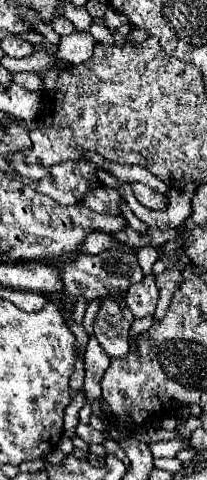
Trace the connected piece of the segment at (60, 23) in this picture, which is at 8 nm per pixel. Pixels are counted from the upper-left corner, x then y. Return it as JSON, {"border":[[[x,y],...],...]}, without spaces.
{"border":[[[63,16],[53,18],[49,24],[51,24],[53,30],[55,30],[57,34],[61,34],[61,36],[67,36],[67,34],[73,34],[73,32],[75,32],[75,26],[73,26],[69,20],[65,20]]]}

